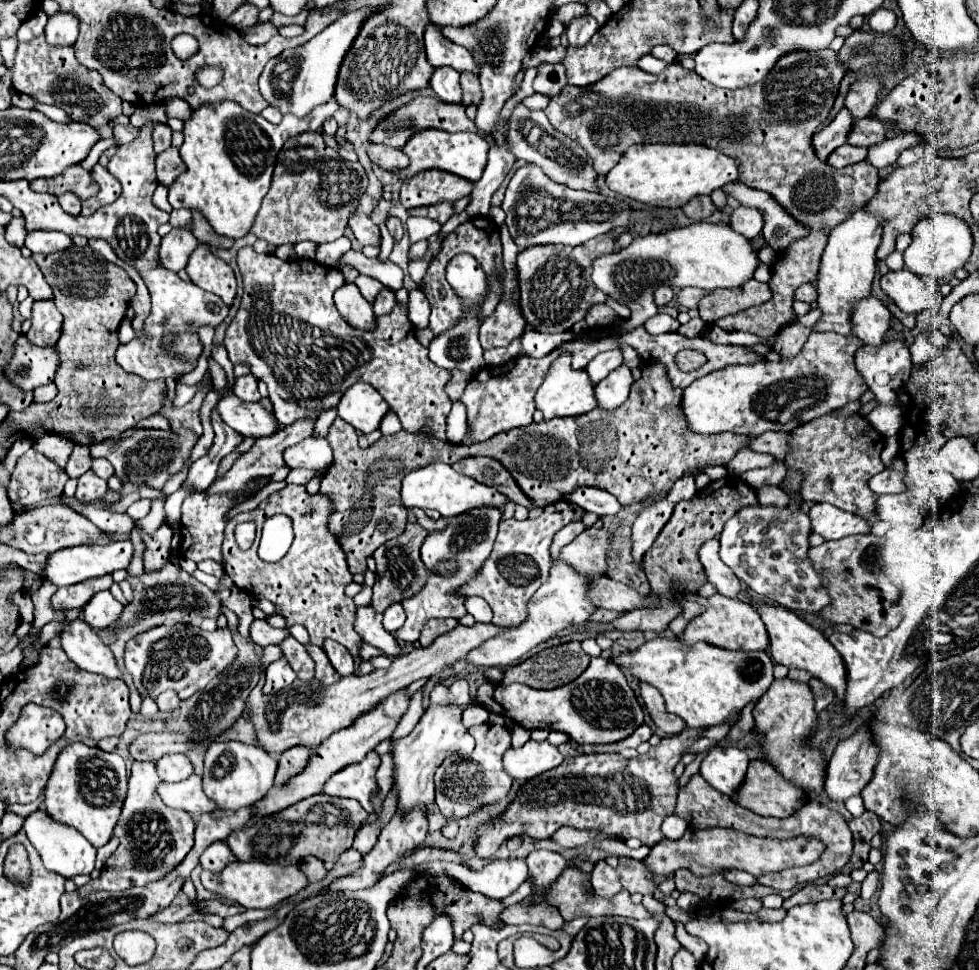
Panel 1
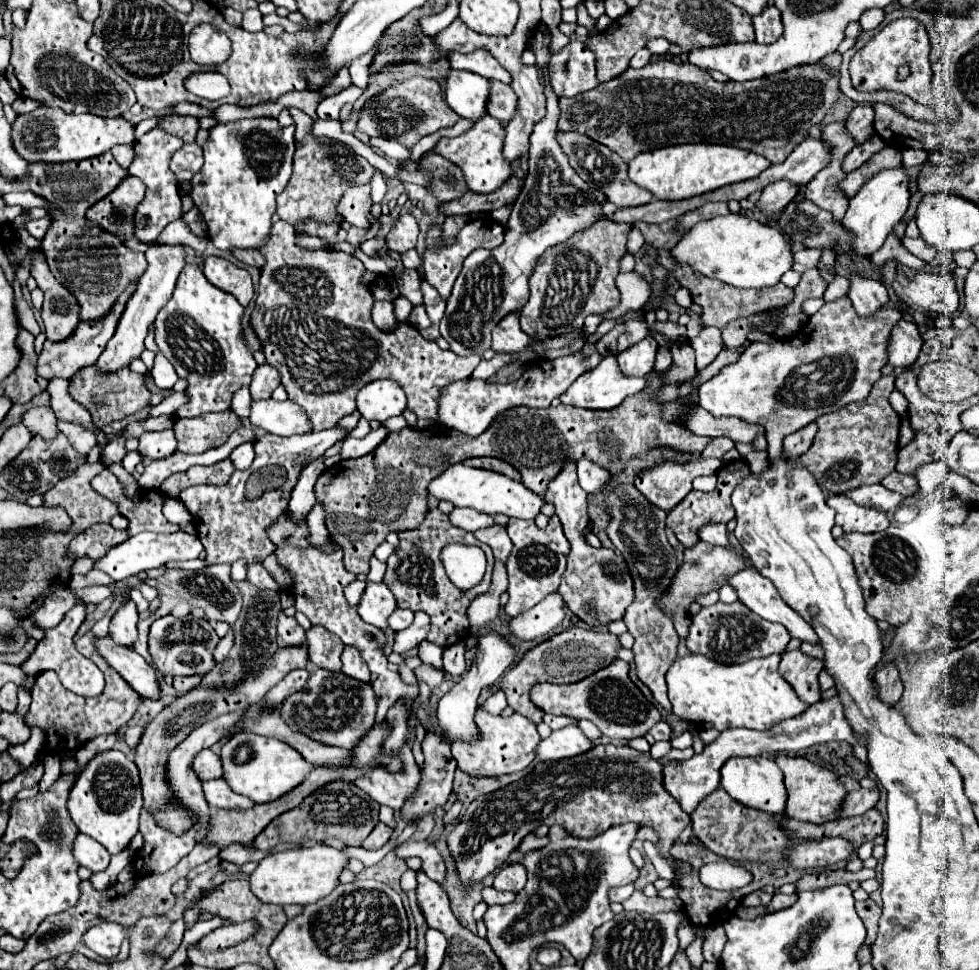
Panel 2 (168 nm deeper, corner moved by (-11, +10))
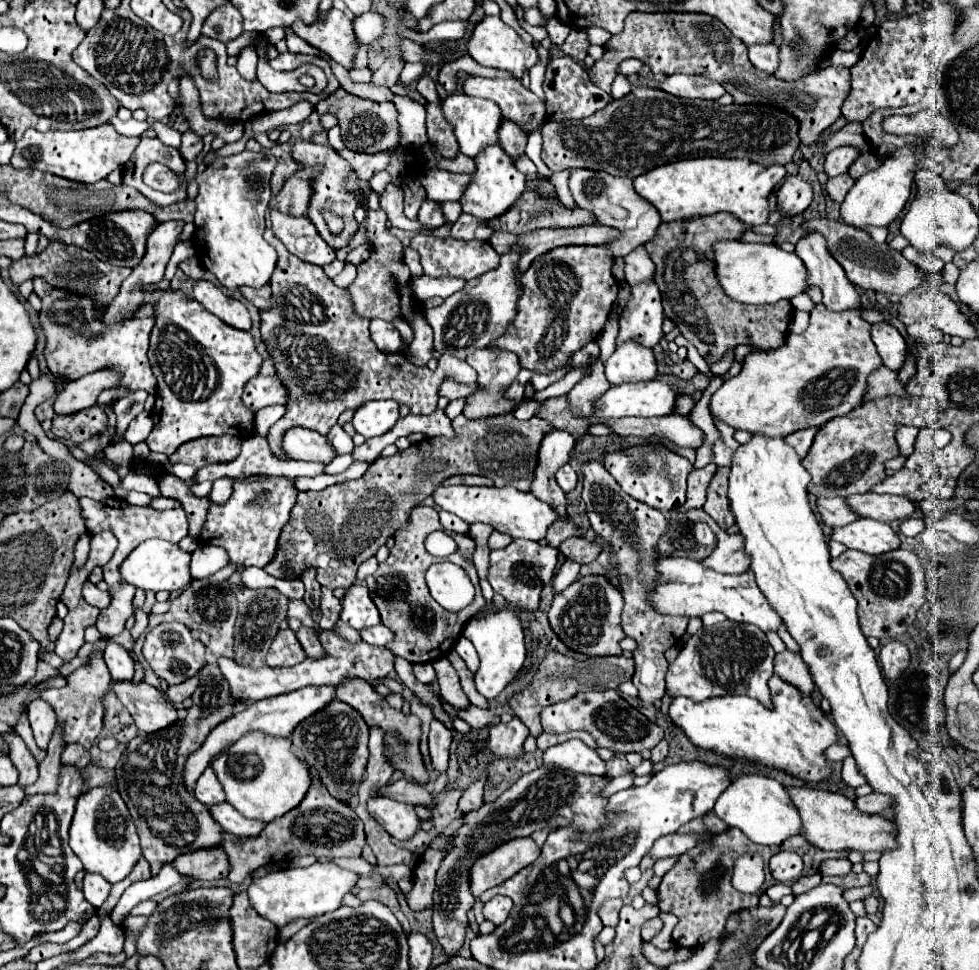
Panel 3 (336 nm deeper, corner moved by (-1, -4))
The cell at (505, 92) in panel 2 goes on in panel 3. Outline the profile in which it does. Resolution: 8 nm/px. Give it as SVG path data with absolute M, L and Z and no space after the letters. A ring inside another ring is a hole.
M503 118L503 122L501 122L501 132L497 132L497 136L499 136L501 148L503 148L511 158L523 154L525 144L527 144L527 138L523 136L521 128L517 128L517 124L513 124L511 120L505 120L505 118Z

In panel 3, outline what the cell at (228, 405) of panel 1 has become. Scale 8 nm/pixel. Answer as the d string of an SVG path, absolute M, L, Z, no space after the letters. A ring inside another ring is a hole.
M289 428L289 432L285 432L283 436L281 448L289 458L297 460L313 460L329 464L335 458L335 452L327 444L325 436L305 428Z

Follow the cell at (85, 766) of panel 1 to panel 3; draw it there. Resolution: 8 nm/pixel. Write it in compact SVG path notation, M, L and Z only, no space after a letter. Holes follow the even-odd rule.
M111 784L95 786L77 798L73 822L69 828L69 840L71 850L81 858L85 870L101 874L111 884L123 880L141 858L141 846L133 818L119 790Z

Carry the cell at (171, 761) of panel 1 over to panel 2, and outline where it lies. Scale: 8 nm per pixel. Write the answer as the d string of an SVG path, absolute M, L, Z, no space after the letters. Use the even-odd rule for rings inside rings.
M201 750L195 756L193 770L199 774L201 780L213 780L213 778L221 778L223 776L221 758L215 752L211 752L211 750Z

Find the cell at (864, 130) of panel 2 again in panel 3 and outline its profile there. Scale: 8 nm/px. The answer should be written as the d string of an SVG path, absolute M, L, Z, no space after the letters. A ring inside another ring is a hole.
M839 146L839 148L831 150L825 160L827 176L831 178L837 174L845 174L849 170L849 166L853 164L853 160L857 160L857 156L861 156L861 150L855 146Z

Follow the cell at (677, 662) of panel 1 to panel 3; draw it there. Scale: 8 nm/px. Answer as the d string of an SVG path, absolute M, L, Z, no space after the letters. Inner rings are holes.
M773 676L769 680L769 690L771 690L771 702L773 708L765 708L759 700L751 696L715 696L709 700L703 700L701 704L689 700L687 696L677 696L669 704L669 716L675 724L683 728L687 738L705 750L715 750L717 754L725 756L739 756L739 758L751 758L757 760L765 766L773 766L785 772L791 772L805 782L819 782L831 772L831 762L823 758L823 750L831 744L837 742L837 728L825 718L825 714L819 710L819 706L813 704L813 698L801 694L797 688L791 684L783 682L781 678Z

